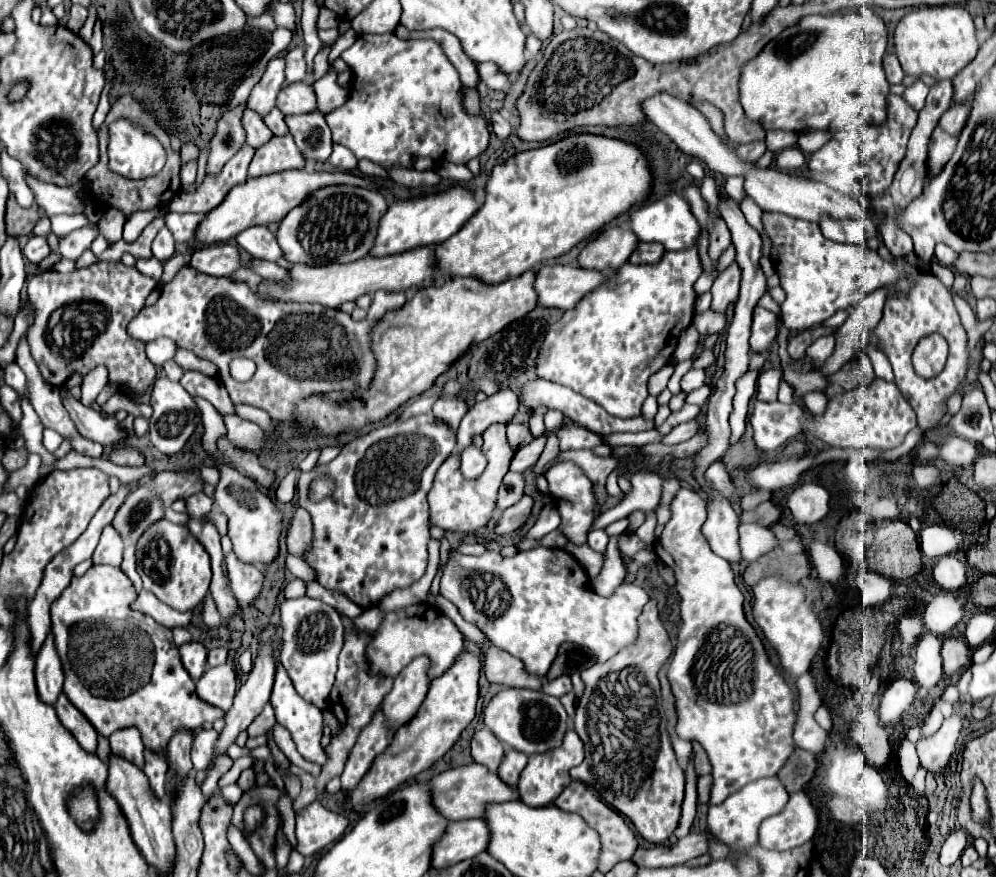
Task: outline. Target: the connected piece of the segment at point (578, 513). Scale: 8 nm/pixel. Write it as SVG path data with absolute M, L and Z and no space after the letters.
M563 462L553 466L547 474L547 484L549 484L549 492L555 498L559 516L561 516L561 534L565 534L569 540L573 540L575 544L583 544L587 542L587 530L591 526L591 522L595 520L595 508L597 508L597 500L595 494L591 490L591 480L585 476L585 472L573 464L573 462Z

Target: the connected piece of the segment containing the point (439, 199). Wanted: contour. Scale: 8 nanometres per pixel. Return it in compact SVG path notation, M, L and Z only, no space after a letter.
M461 186L449 188L447 192L433 194L433 196L393 202L383 214L383 220L379 222L377 240L369 256L389 256L389 254L401 254L421 246L437 246L445 242L449 236L453 236L455 232L459 232L461 226L479 210L479 206L481 204L475 202L473 192L463 190Z

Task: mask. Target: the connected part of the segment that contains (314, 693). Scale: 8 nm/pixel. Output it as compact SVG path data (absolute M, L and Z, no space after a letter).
M309 596L285 600L281 604L281 628L283 628L283 648L281 648L281 664L293 680L295 690L307 700L327 708L327 698L335 682L337 672L337 656L343 648L343 622L335 608L321 600L313 600Z

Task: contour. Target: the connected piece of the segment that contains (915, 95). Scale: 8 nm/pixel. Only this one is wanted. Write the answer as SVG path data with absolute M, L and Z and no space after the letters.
M917 80L913 86L905 88L903 92L903 98L919 112L923 106L925 106L925 98L927 98L927 92L929 92L929 86L923 84L921 80Z

